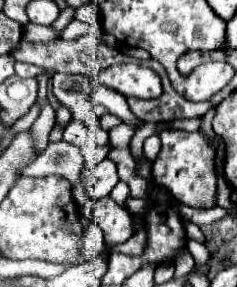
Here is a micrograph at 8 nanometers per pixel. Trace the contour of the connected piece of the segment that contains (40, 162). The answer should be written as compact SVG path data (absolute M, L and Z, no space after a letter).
M59 140L49 142L47 150L41 152L35 162L23 168L23 176L63 176L73 184L73 198L79 208L87 202L85 184L79 182L79 172L83 168L83 152L71 142Z

